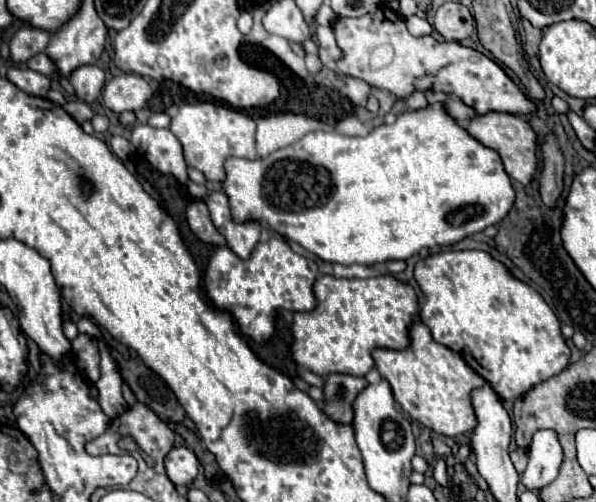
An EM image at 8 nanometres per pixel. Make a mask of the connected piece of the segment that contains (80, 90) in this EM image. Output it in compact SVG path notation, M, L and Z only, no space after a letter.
M82 65L68 79L74 85L78 99L82 99L88 105L92 105L98 99L104 87L104 71L96 65Z

